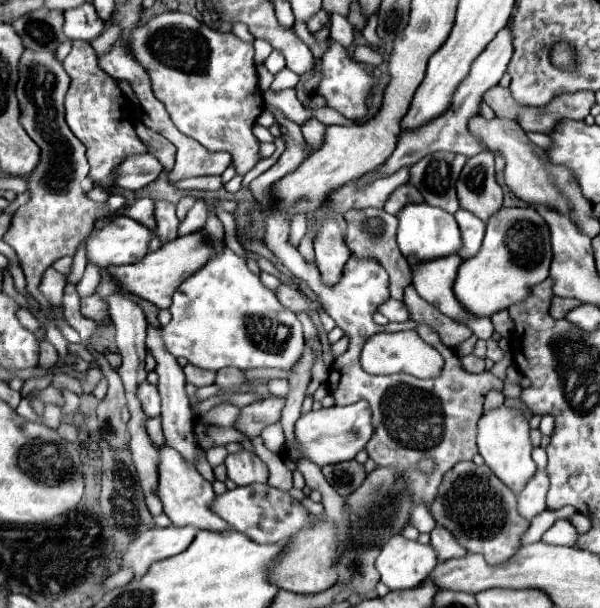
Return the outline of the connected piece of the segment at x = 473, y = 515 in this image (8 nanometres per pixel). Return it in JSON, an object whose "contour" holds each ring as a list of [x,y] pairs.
{"contour":[[[472,461],[456,463],[444,475],[438,497],[432,503],[432,517],[436,525],[444,525],[452,531],[470,553],[484,555],[490,565],[504,563],[512,557],[520,547],[520,537],[530,527],[530,521],[516,509],[516,495],[486,465],[476,467]]]}

